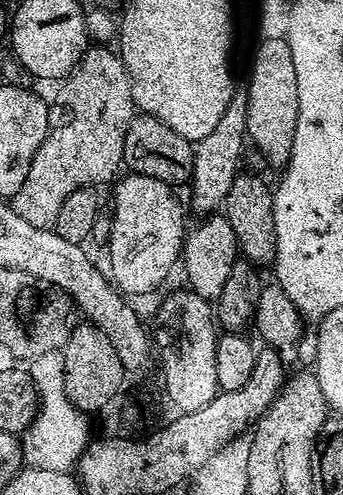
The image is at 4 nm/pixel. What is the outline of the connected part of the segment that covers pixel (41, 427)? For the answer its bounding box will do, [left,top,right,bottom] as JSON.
[22,351,90,473]

